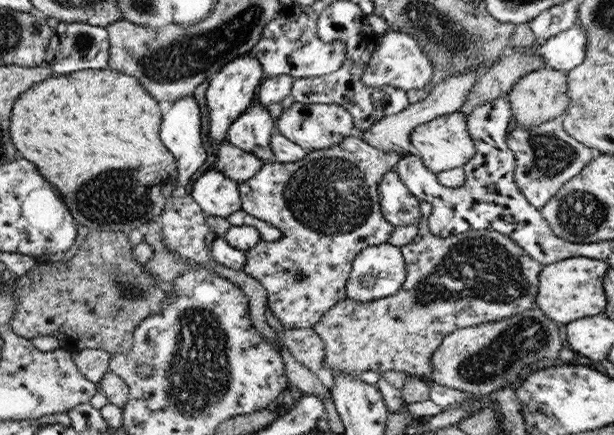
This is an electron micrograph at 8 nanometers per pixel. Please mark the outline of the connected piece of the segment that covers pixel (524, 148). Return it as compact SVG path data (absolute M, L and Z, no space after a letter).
M562 116L555 117L550 121L545 121L540 125L533 125L532 127L513 127L509 130L507 135L507 146L514 152L516 160L516 169L514 170L514 182L522 192L522 196L528 200L530 206L540 210L558 191L571 181L578 173L584 170L592 159L592 151L588 149L583 143L576 141L573 137L568 135L568 132L563 128Z

